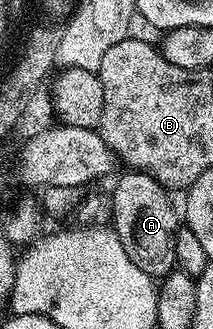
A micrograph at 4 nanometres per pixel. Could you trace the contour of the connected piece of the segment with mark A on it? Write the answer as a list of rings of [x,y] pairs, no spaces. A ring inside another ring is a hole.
[[[128,170],[125,173],[117,180],[112,190],[111,225],[126,254],[130,254],[130,262],[134,262],[134,266],[138,266],[138,270],[148,276],[163,278],[176,268],[174,238],[178,227],[177,209],[175,212],[164,186],[147,172]]]

